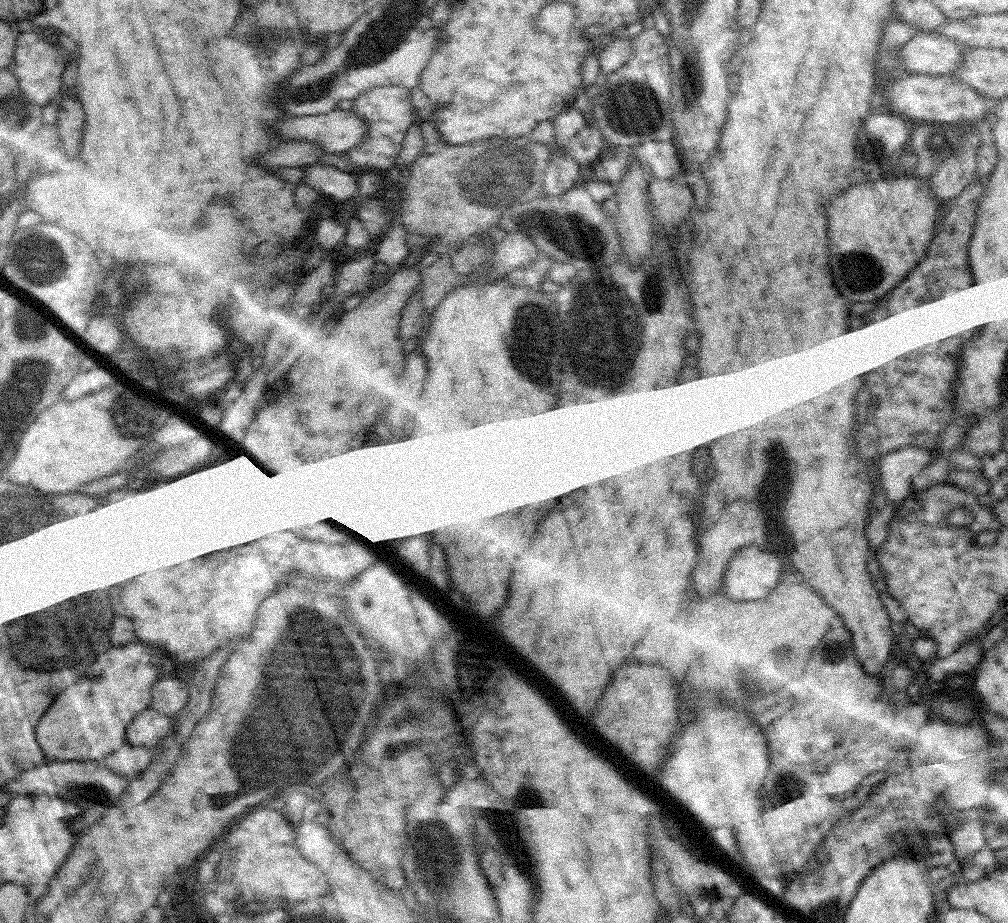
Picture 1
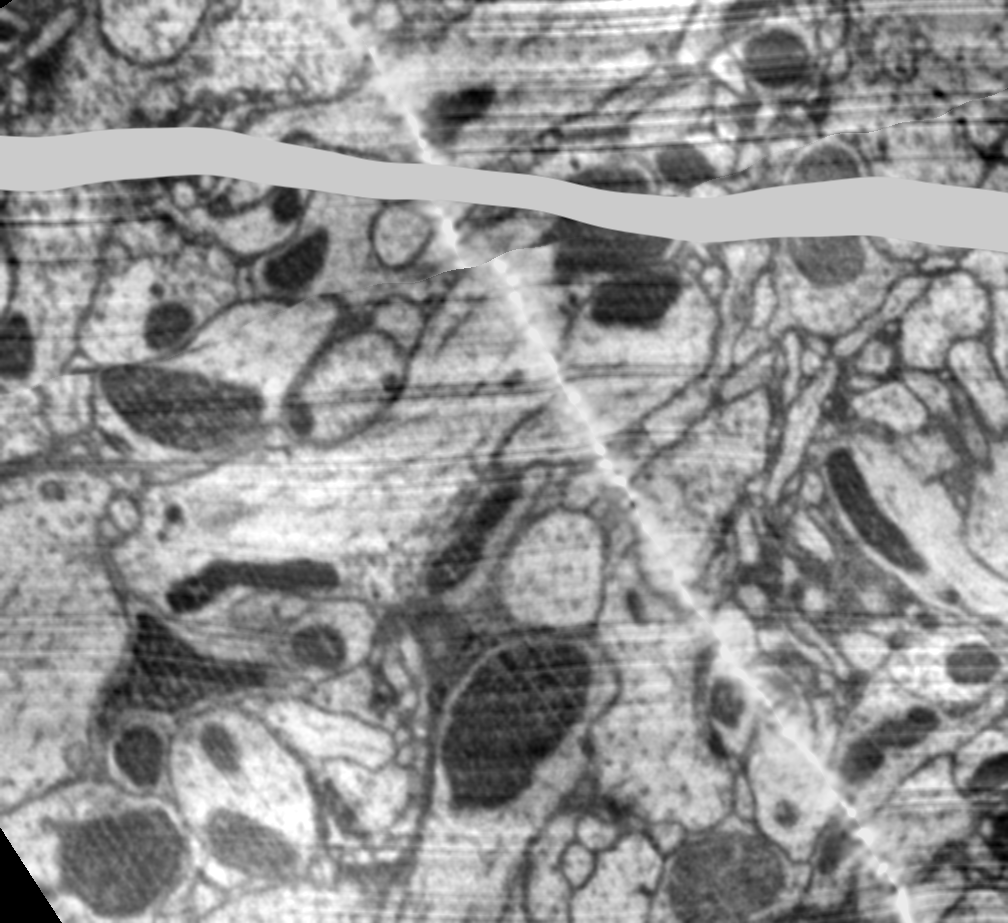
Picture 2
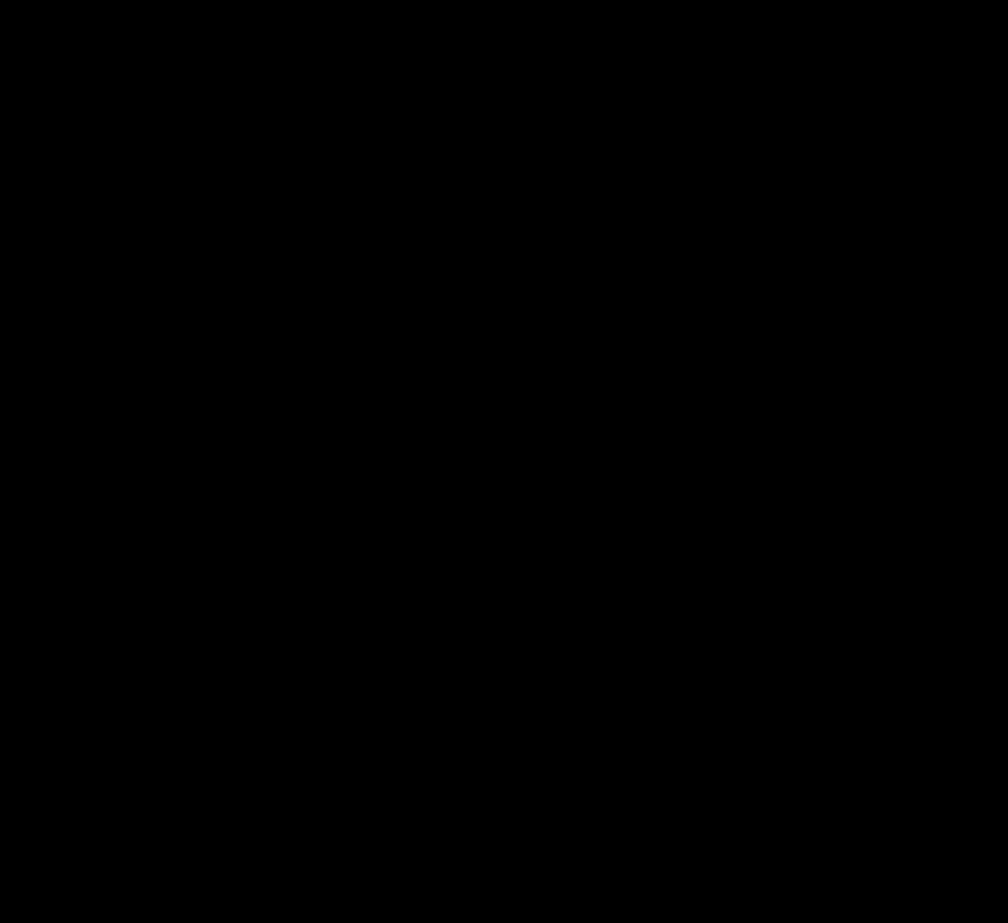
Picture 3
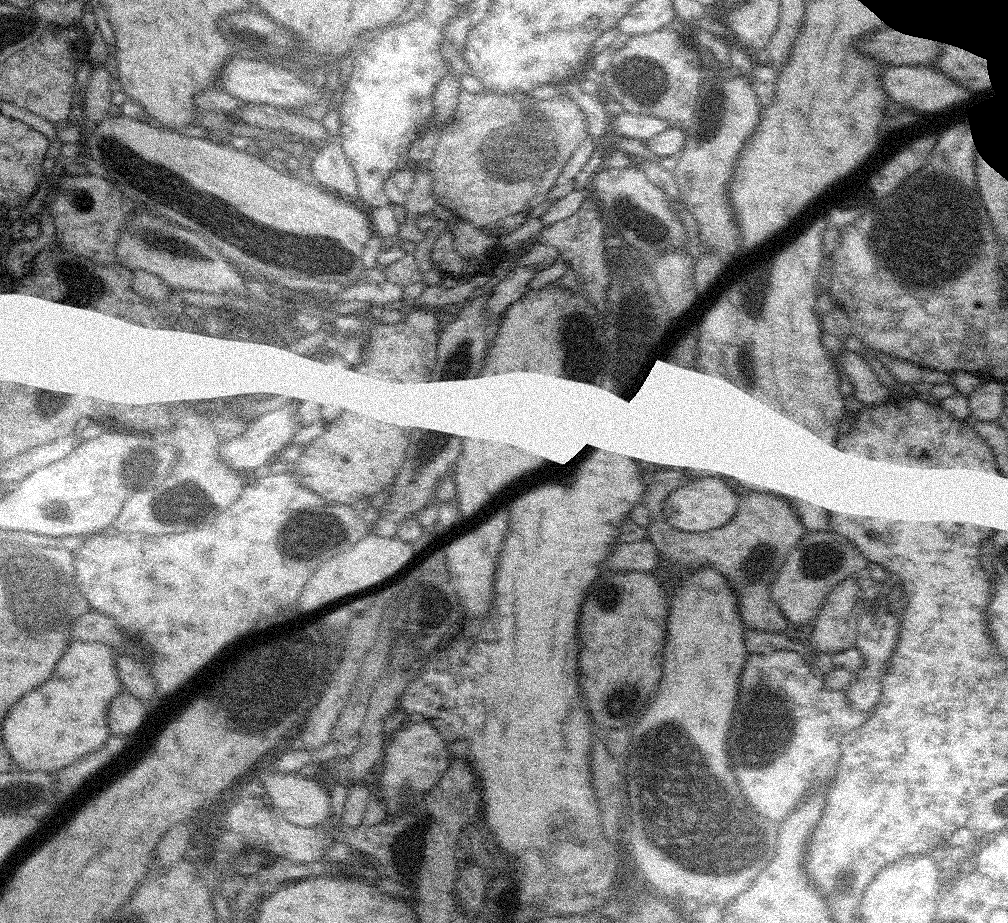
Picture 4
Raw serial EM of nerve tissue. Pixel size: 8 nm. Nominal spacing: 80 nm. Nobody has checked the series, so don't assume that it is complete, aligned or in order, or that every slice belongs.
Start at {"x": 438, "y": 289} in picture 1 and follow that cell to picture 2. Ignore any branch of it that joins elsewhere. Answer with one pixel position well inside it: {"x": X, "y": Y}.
{"x": 830, "y": 277}

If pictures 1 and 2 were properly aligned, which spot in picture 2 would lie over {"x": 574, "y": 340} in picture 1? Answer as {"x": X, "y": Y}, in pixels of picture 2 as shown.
{"x": 636, "y": 260}

